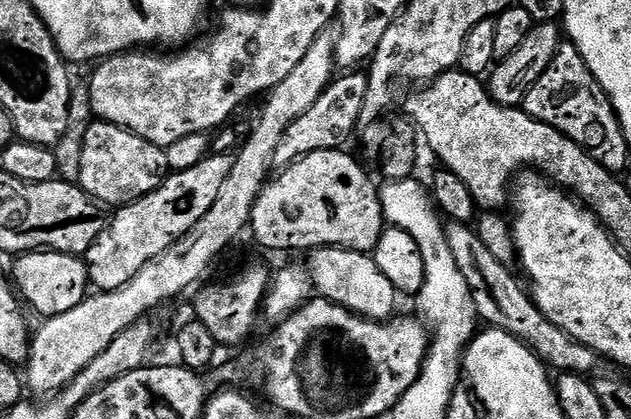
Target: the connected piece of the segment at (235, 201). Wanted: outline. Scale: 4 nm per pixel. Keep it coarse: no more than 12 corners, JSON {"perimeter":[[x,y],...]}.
{"perimeter":[[327,30],[263,100],[210,213],[126,285],[45,318],[26,383],[63,391],[243,231],[282,137],[336,70]]}

